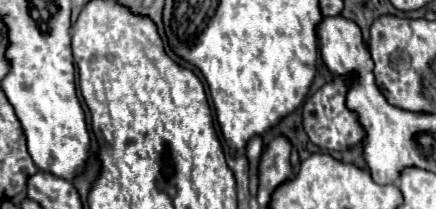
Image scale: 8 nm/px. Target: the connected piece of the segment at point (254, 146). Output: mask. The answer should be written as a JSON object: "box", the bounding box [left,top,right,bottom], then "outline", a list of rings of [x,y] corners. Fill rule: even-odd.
{"box":[246,136,264,170],"outline":[[[256,136],[248,142],[248,148],[246,148],[246,158],[248,158],[248,164],[250,164],[250,170],[258,170],[258,160],[262,156],[262,150],[264,150],[264,144],[262,144],[262,138]]]}

